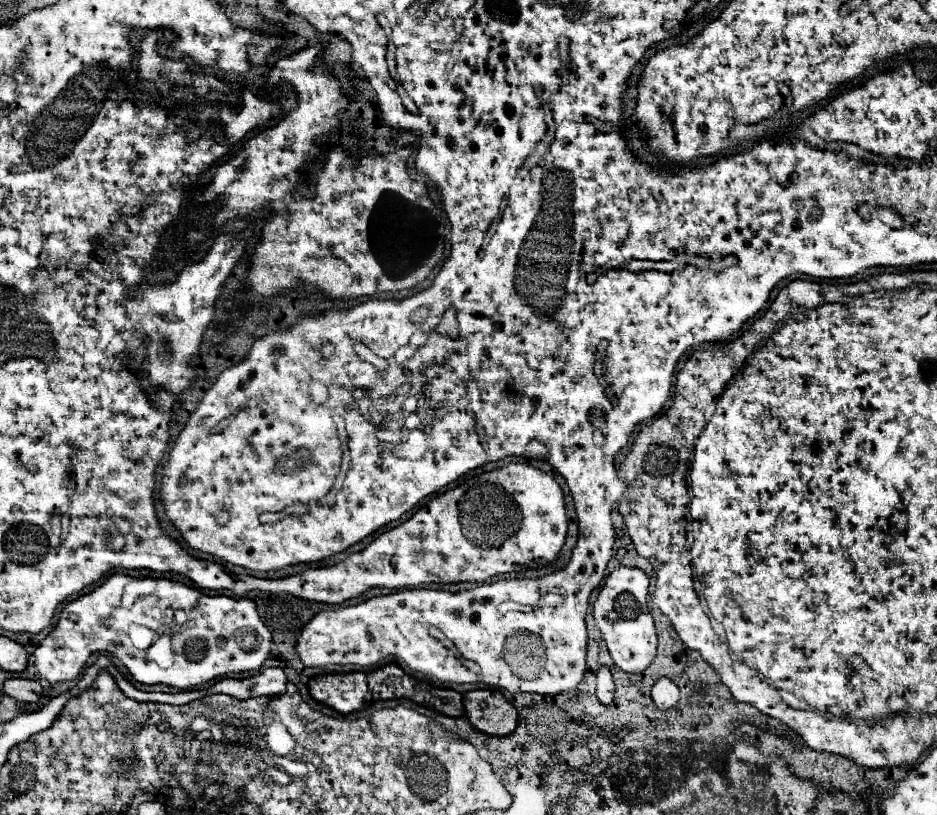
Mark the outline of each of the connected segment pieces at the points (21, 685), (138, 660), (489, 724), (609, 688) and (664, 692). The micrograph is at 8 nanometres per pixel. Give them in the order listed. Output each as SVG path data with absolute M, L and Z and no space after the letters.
M10 678L4 682L4 694L20 702L36 702L42 696L42 686L36 680Z
M112 574L96 590L64 606L56 628L36 648L34 658L36 670L44 680L64 682L78 678L92 652L110 652L122 660L136 682L168 684L186 690L224 674L258 670L270 656L272 644L270 630L258 616L256 604L248 598L234 600L230 596L206 596L196 588L168 578L154 578L154 582L148 582L126 574Z
M470 690L464 694L464 710L470 724L490 736L508 736L518 724L516 708L500 690Z
M600 666L600 670L596 672L596 680L598 680L598 688L596 688L596 696L602 704L612 704L614 700L614 678L608 666Z
M670 678L656 680L656 684L652 688L652 700L658 710L674 708L678 704L678 698L680 698L680 690Z

